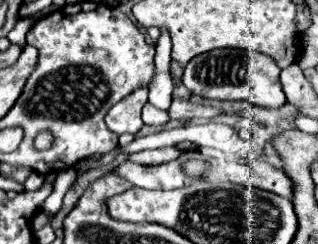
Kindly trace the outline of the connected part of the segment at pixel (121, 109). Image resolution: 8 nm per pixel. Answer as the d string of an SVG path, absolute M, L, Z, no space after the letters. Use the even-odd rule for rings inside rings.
M138 87L132 91L132 95L126 95L122 101L118 101L108 113L106 113L106 125L110 131L122 135L132 133L136 135L140 131L142 117L140 111L148 99L148 87Z

